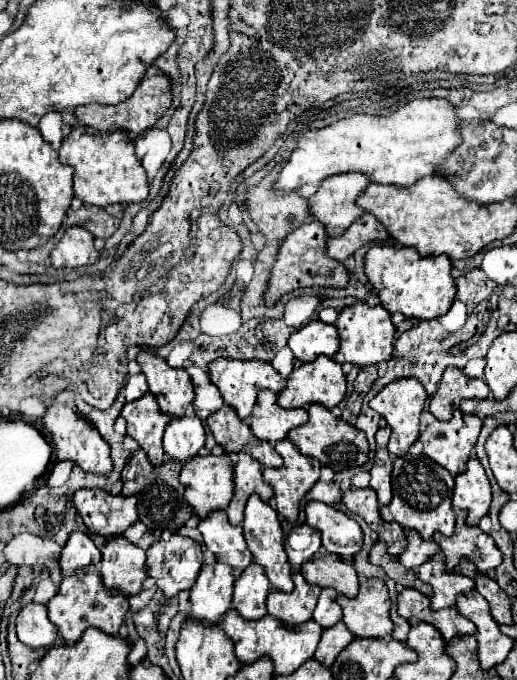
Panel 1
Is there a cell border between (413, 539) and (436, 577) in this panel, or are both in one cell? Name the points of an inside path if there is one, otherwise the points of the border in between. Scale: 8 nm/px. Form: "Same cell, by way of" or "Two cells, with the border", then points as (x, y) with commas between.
Two cells, with the border (416, 570), (417, 567), (420, 567), (422, 564), (424, 564), (424, 562), (427, 562), (430, 558), (433, 558), (436, 554), (441, 553)

